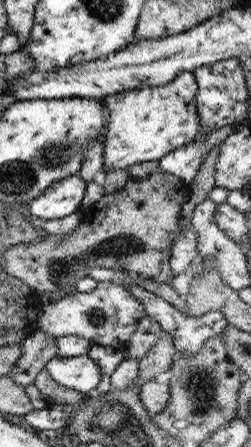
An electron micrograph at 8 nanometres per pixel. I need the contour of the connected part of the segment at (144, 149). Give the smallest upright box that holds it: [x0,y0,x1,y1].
[102,71,199,171]

